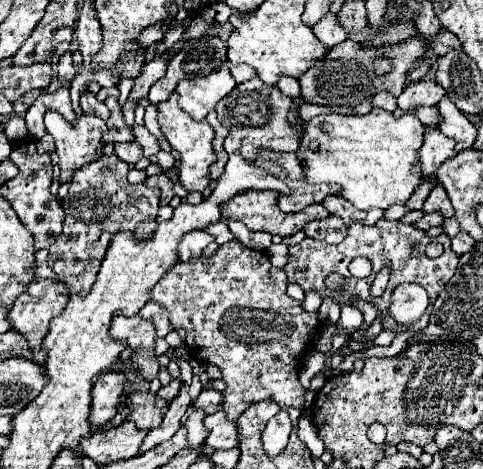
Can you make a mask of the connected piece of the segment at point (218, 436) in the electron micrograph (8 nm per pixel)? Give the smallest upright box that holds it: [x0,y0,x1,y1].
[205,412,239,448]

